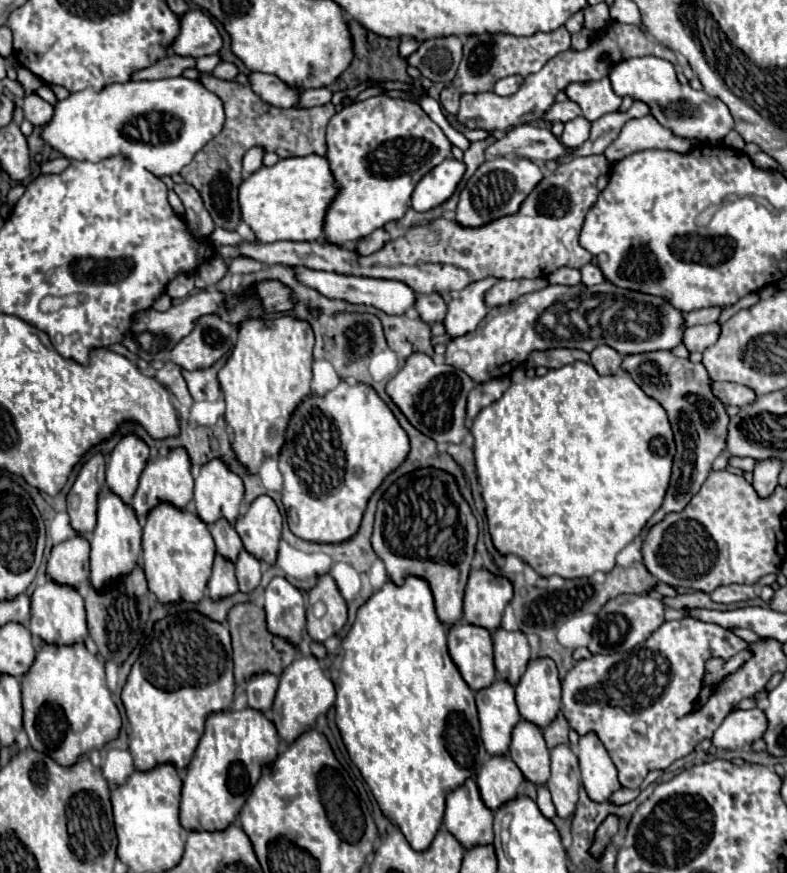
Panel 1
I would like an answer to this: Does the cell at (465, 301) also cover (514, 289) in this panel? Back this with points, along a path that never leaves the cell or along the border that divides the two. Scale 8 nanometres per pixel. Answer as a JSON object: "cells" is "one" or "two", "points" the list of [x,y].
{"cells":"two","points":[[488,308],[485,301],[485,297],[486,294],[491,290],[491,287],[495,285],[496,280]]}

